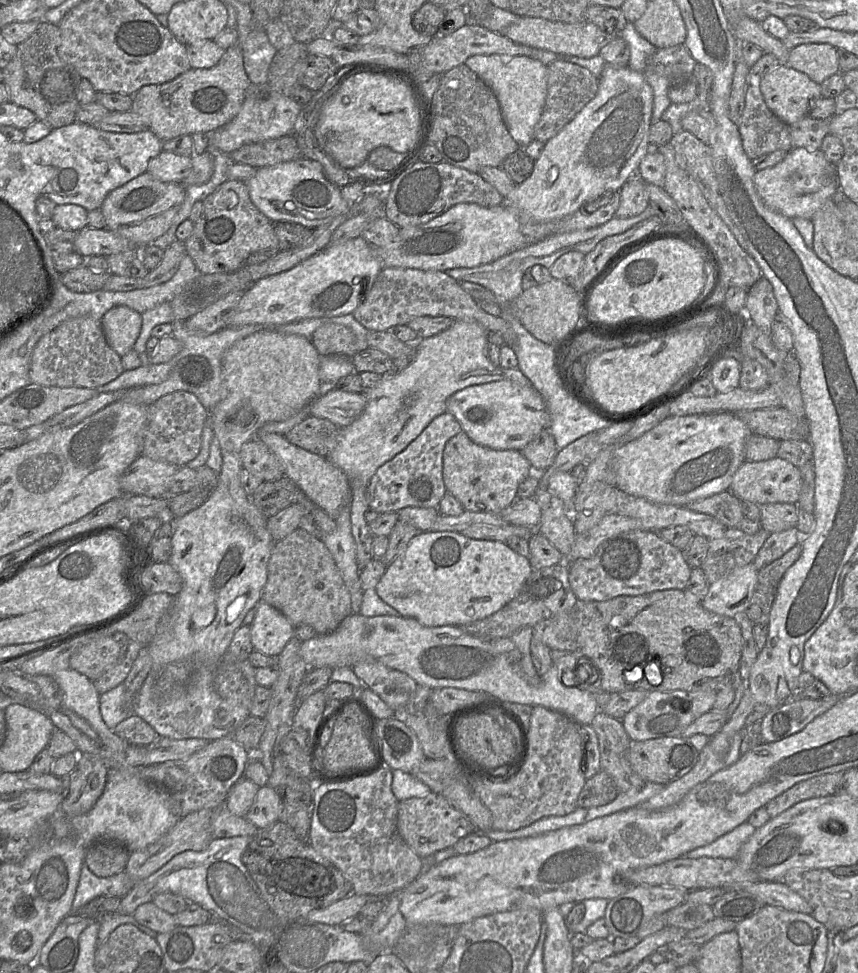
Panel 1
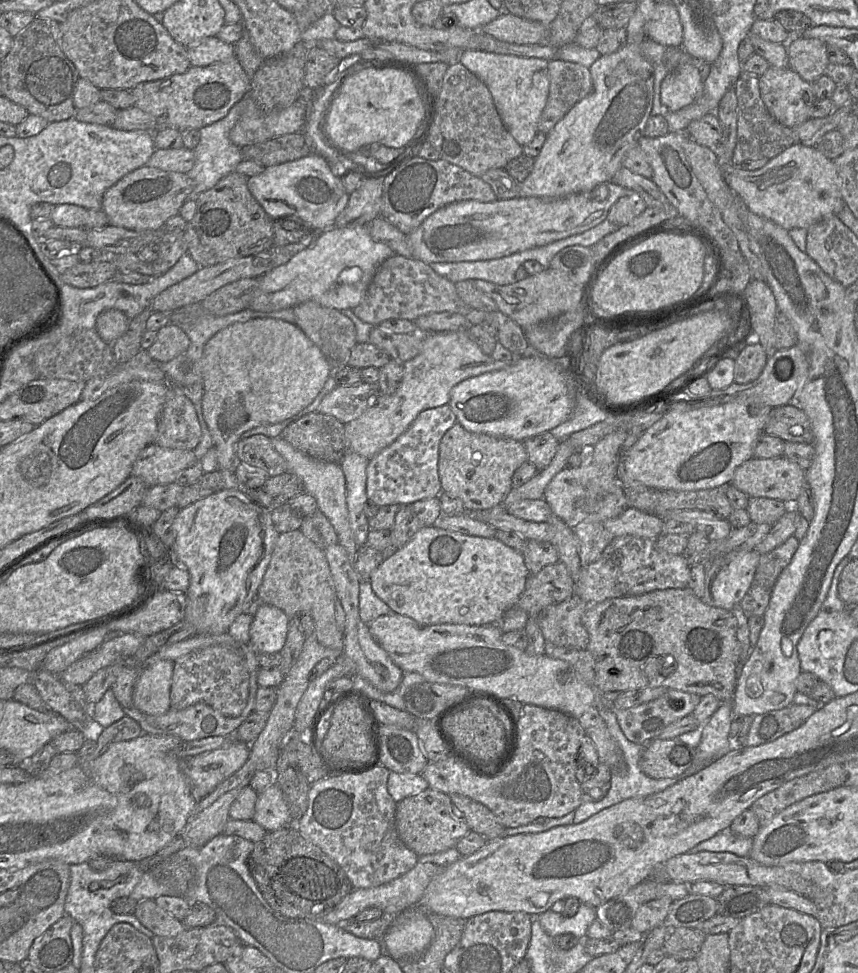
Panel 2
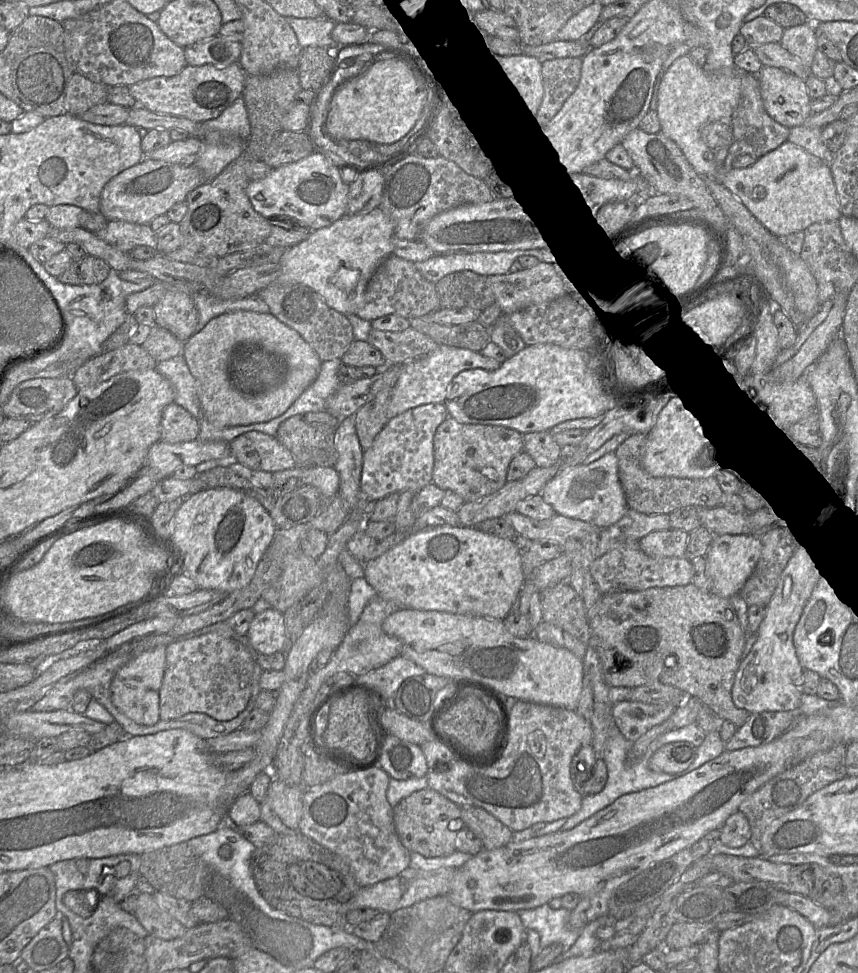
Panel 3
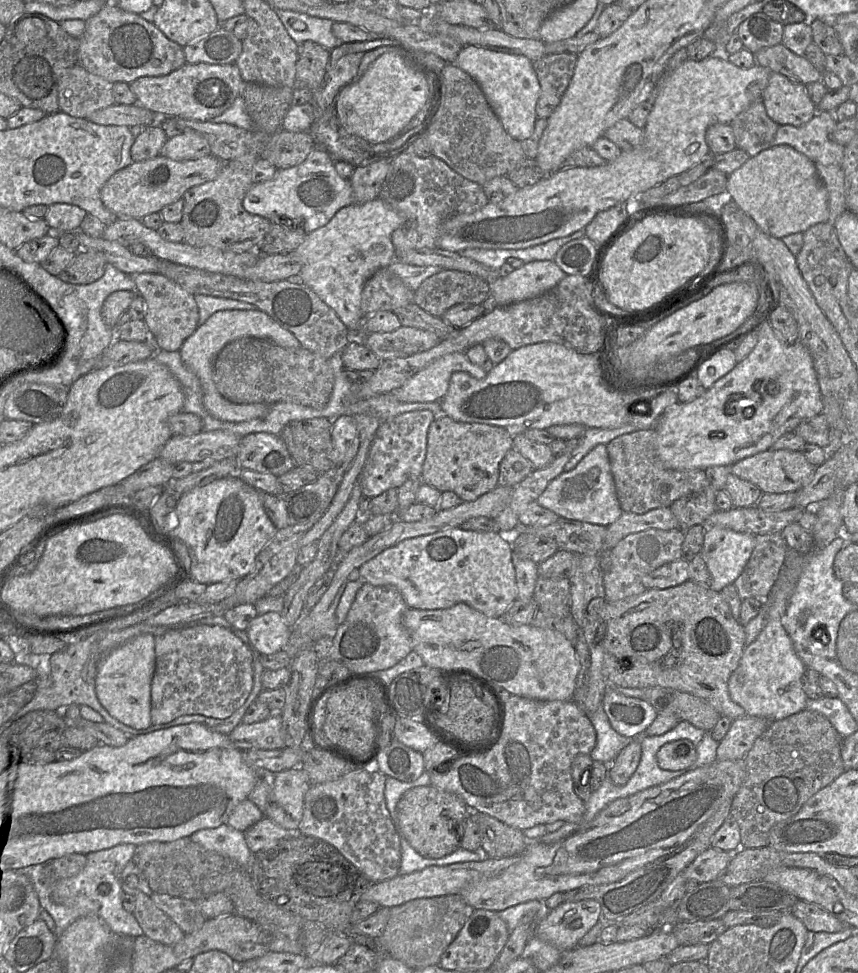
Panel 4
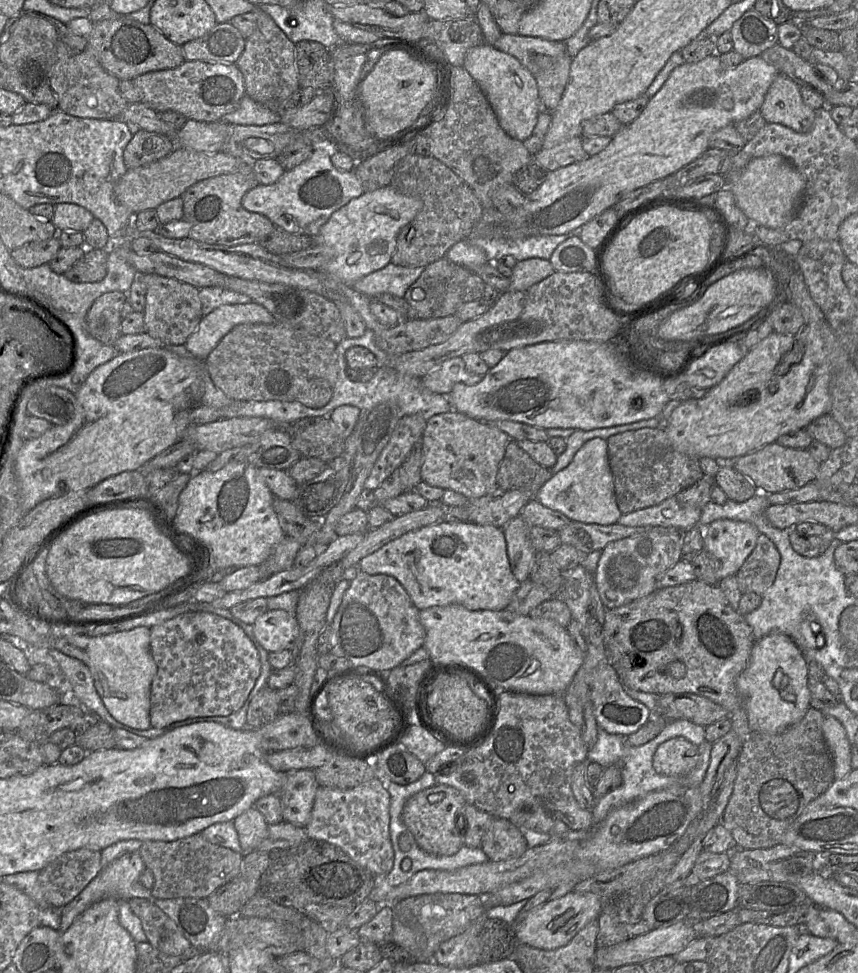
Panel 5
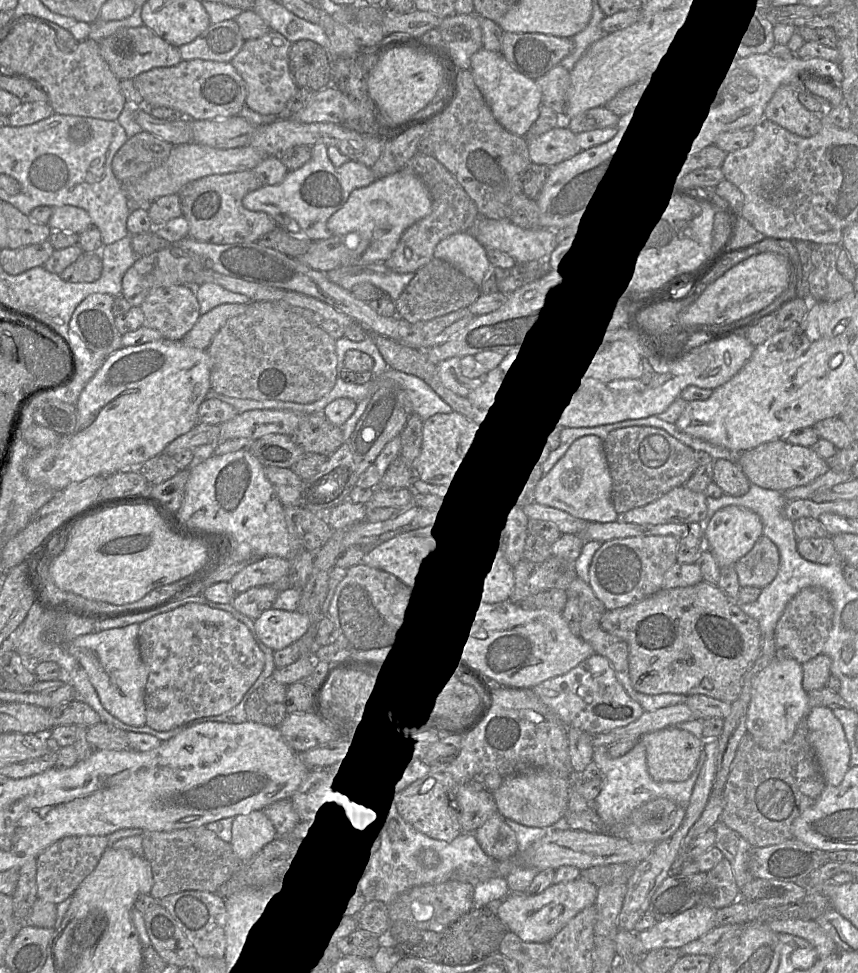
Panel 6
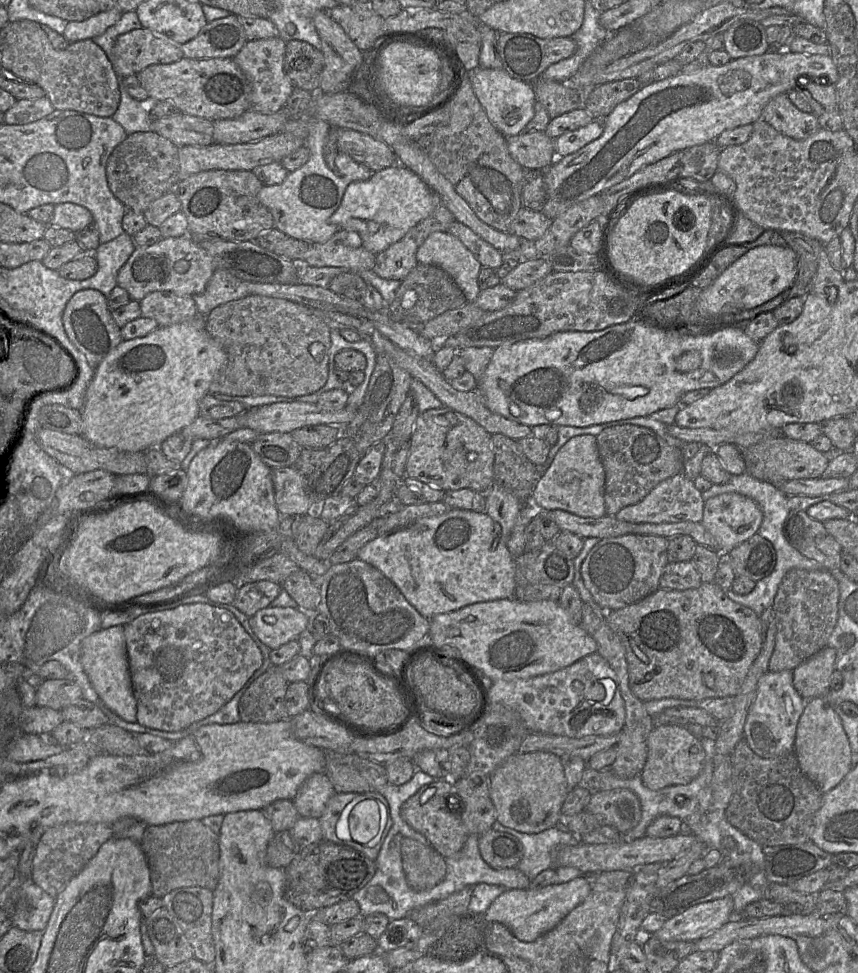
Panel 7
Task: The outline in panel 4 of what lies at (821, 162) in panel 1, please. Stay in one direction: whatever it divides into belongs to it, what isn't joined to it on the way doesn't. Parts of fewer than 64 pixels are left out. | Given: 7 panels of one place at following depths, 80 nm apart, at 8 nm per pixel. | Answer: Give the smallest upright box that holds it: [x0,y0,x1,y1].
[726,145,829,238]

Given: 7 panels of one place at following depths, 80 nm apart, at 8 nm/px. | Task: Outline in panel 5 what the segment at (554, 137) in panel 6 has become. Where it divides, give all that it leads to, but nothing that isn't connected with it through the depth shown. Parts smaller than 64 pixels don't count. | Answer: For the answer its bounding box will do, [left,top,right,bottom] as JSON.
[532,136,590,171]

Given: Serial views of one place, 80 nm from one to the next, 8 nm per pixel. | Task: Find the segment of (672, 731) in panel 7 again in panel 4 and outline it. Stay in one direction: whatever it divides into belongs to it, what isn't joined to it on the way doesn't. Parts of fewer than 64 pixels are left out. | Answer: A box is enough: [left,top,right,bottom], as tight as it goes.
[656,739,697,771]

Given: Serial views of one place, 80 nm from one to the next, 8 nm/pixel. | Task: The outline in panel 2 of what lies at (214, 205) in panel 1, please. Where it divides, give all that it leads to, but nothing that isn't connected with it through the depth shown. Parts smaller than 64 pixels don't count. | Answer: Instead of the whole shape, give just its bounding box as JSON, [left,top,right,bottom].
[184,171,273,266]

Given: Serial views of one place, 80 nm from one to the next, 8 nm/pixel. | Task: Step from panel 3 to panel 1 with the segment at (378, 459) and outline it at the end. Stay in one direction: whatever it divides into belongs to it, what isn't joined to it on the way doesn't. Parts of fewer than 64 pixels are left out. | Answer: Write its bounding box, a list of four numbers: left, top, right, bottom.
[367,412,462,514]

